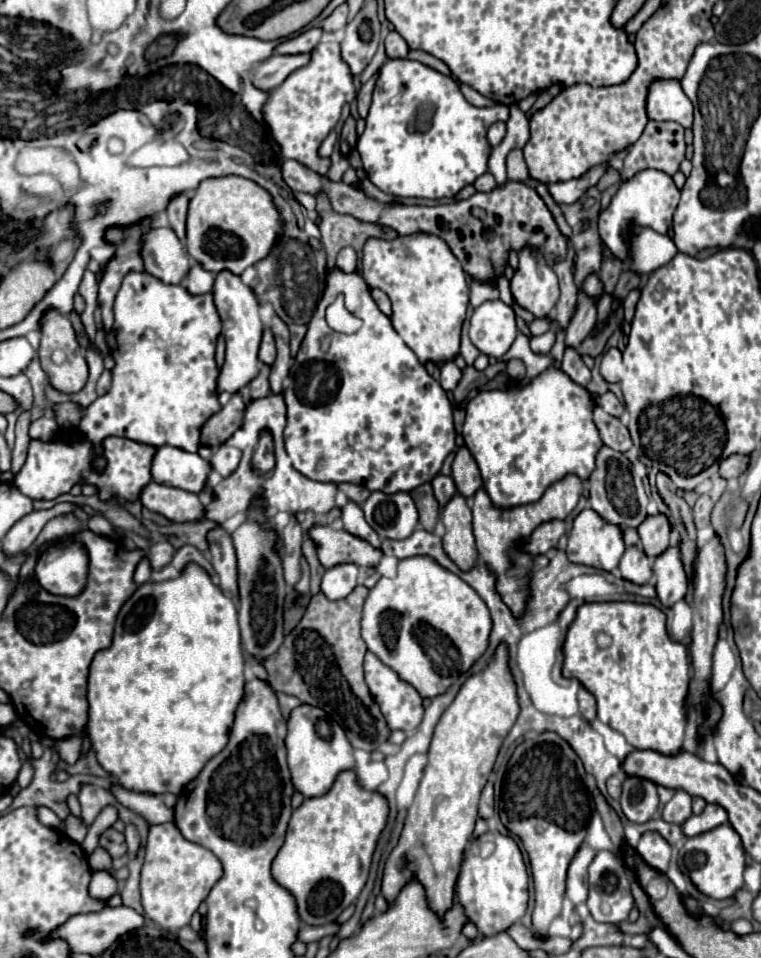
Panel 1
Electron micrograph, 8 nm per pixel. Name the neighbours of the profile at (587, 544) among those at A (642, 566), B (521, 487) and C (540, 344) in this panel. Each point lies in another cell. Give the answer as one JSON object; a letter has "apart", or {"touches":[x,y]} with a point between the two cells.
{"A":{"touches":[620,558]},"B":"apart","C":"apart"}

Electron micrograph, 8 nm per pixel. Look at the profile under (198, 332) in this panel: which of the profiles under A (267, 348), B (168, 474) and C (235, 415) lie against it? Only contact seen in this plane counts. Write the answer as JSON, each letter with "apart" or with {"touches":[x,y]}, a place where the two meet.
{"A":"apart","B":{"touches":[176,449]},"C":{"touches":[206,421]}}

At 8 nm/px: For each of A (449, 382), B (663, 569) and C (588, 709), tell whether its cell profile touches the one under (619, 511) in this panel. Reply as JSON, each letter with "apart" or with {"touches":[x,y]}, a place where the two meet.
{"A":"apart","B":"apart","C":"apart"}

